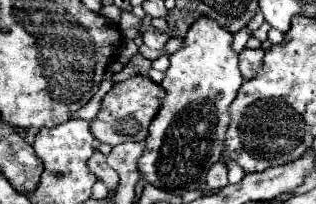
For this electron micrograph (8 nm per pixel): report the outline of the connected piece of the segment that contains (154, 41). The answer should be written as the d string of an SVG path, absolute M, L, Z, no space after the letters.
M153 26L148 28L148 32L144 32L144 34L142 34L144 44L146 44L148 48L154 48L154 50L162 50L162 48L164 48L164 44L166 44L166 40L169 38L170 36L167 33L154 30Z

